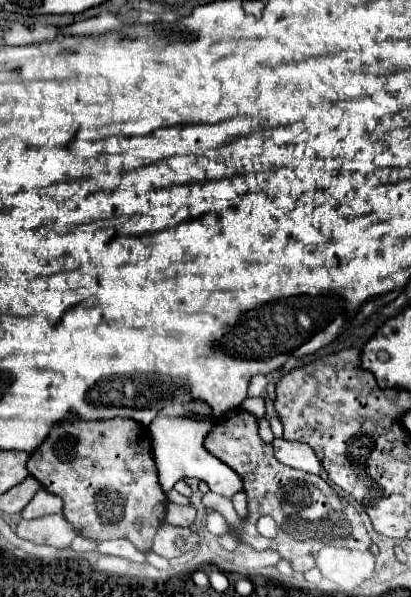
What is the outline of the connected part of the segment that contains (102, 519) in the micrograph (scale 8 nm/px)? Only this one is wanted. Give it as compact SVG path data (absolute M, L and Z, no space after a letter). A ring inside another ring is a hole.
M106 419L106 421L66 421L54 425L46 441L30 455L28 471L32 477L42 481L44 489L62 497L64 501L64 517L68 523L84 537L94 541L106 539L128 539L142 553L152 549L152 539L164 523L166 511L166 495L158 483L156 465L152 457L152 441L146 427L138 425L132 419ZM134 519L142 519L142 527L134 527Z

